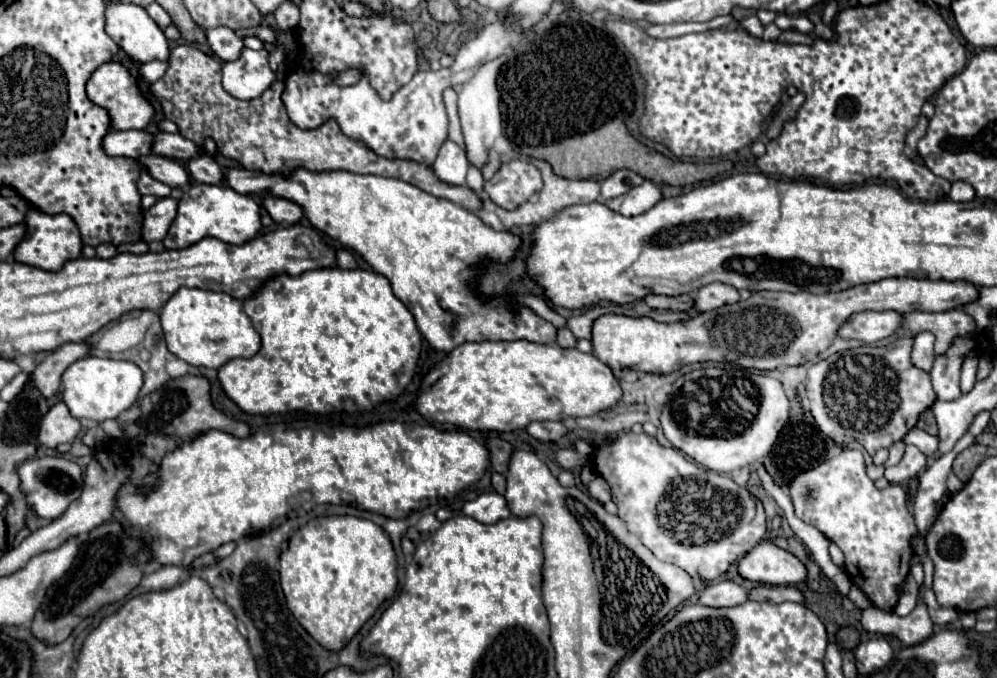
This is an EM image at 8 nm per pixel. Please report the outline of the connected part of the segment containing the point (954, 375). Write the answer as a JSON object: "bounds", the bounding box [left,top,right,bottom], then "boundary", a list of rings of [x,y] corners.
{"bounds":[930,335,976,401],"boundary":[[[970,335],[956,337],[948,353],[942,357],[936,357],[936,363],[930,371],[936,399],[954,401],[956,397],[962,395],[960,393],[960,365],[962,365],[962,357],[974,347],[976,347],[974,337]]]}

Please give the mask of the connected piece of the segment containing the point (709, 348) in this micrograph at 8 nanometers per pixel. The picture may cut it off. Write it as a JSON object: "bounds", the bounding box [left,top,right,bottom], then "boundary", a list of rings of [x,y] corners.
{"bounds":[592,277,978,375],"boundary":[[[890,277],[868,285],[858,285],[840,293],[826,293],[814,295],[808,291],[798,293],[784,293],[784,291],[756,291],[750,299],[738,301],[732,305],[724,305],[714,311],[698,313],[694,319],[684,323],[658,323],[650,317],[624,317],[624,315],[602,315],[596,319],[592,329],[592,347],[594,355],[612,369],[632,369],[644,373],[658,373],[668,375],[672,371],[682,369],[688,363],[700,361],[728,361],[740,367],[750,369],[776,369],[780,365],[804,365],[812,361],[818,353],[826,351],[834,337],[838,335],[840,325],[852,315],[860,311],[950,311],[960,305],[968,305],[968,301],[976,301],[978,287],[968,281],[932,281],[932,279],[912,279],[912,277]]]}

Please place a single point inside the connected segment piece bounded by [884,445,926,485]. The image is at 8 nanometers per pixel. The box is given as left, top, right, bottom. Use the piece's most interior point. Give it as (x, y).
(913, 462)

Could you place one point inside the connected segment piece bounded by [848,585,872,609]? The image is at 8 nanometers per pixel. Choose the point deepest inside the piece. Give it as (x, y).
(858, 596)

